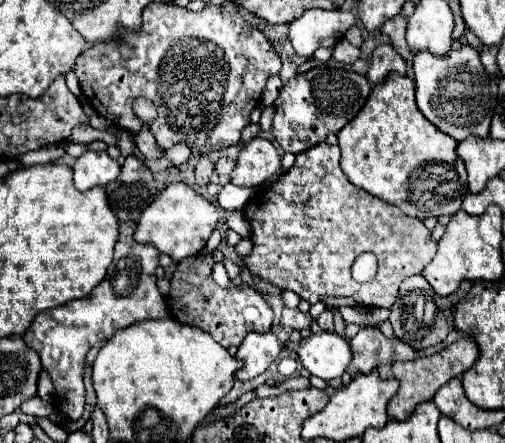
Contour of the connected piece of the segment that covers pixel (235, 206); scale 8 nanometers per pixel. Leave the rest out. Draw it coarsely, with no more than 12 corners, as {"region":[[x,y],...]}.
{"region":[[225,184],[217,196],[225,210],[243,210],[251,188]]}

